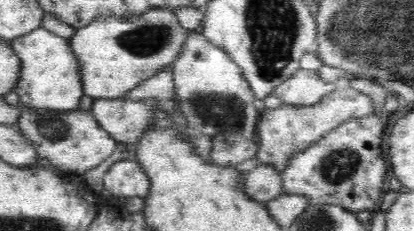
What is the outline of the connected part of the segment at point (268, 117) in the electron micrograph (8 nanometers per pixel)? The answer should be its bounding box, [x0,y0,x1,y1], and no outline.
[255,84,372,174]

